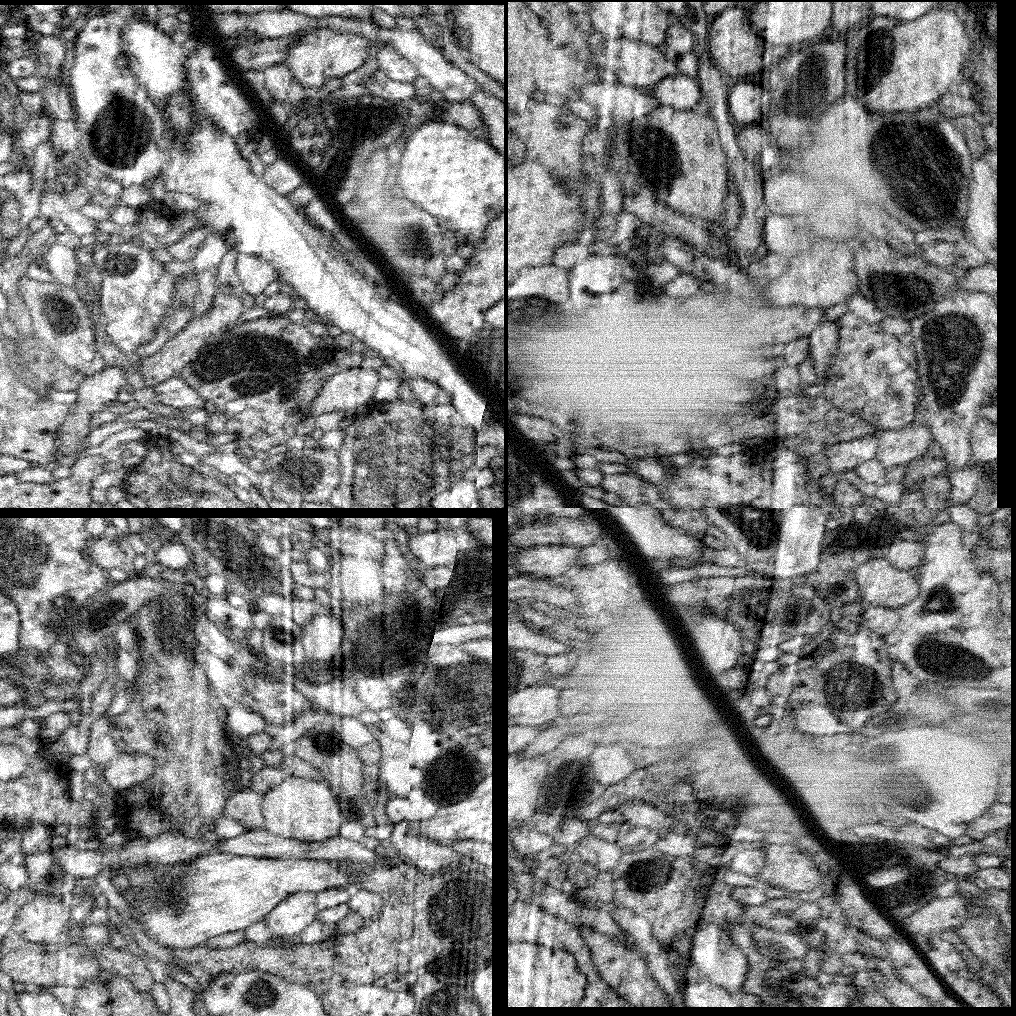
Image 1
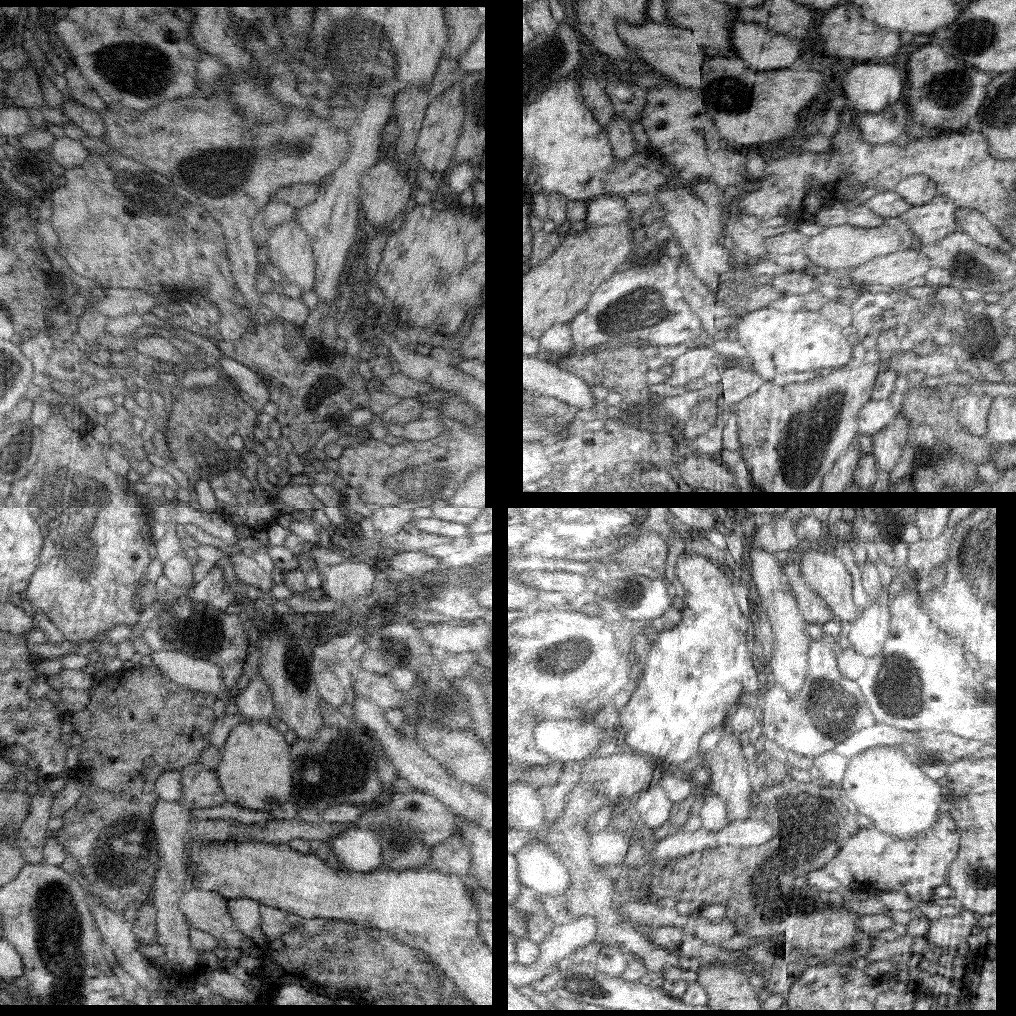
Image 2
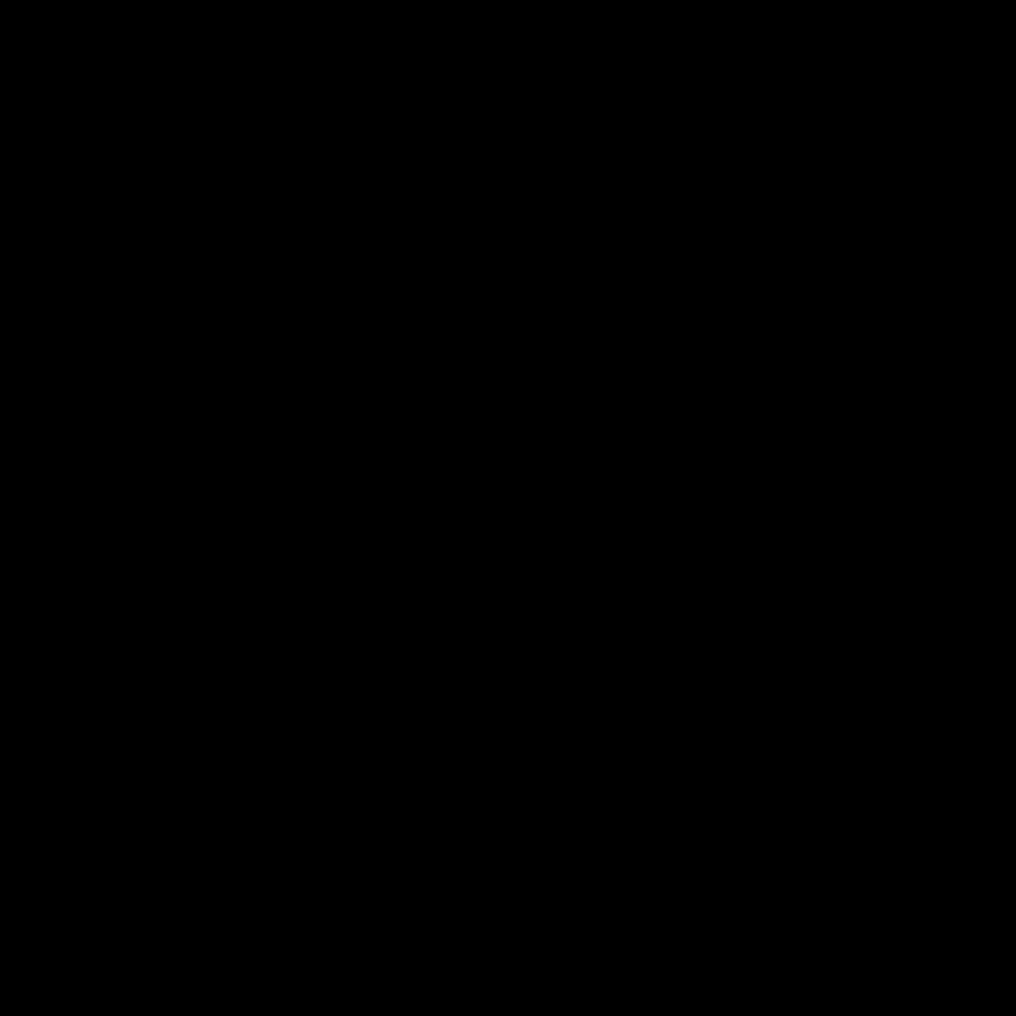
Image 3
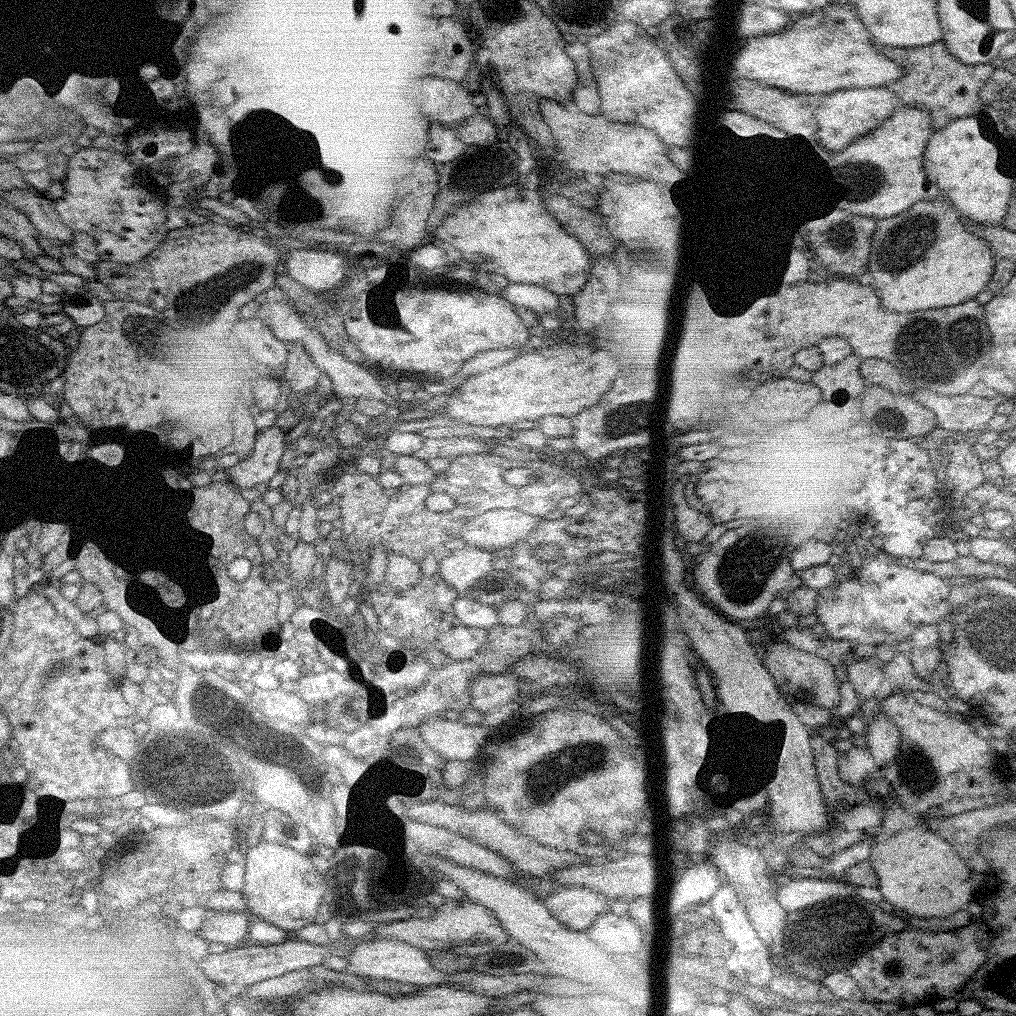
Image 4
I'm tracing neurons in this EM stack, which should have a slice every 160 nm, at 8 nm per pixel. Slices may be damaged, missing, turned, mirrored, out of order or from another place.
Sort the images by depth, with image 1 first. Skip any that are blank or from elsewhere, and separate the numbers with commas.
1, 2, 4

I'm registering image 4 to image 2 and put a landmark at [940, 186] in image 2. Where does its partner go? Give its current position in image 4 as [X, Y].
[854, 332]

